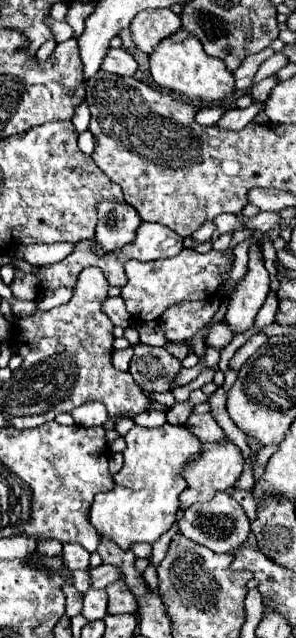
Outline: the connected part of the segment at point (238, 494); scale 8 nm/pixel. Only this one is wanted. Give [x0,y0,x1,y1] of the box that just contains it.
[226,486,257,521]

